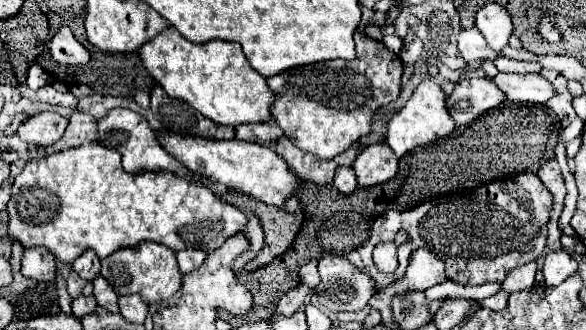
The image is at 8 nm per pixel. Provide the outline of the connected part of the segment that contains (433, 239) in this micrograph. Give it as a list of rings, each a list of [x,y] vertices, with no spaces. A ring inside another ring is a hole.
[[[519,173],[503,181],[485,183],[471,191],[447,193],[437,199],[425,201],[409,211],[383,211],[371,225],[369,239],[355,247],[349,257],[359,267],[371,273],[373,279],[399,279],[405,275],[409,257],[415,249],[427,247],[431,253],[447,263],[447,277],[461,285],[501,283],[505,275],[529,261],[535,261],[547,239],[547,221],[551,213],[551,193],[535,173]],[[405,229],[411,241],[397,247],[399,267],[395,273],[381,273],[373,263],[373,249],[379,243],[393,241],[397,231]]]

